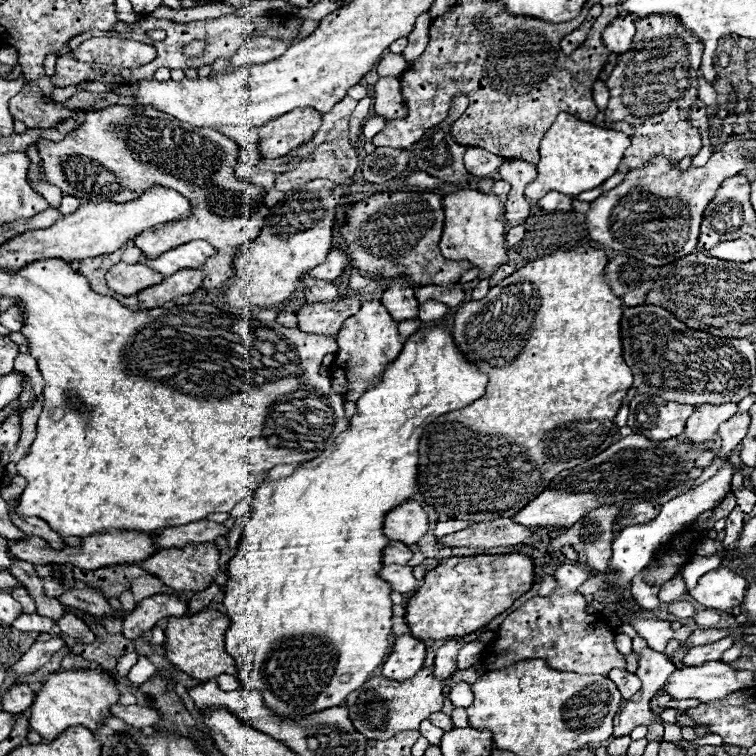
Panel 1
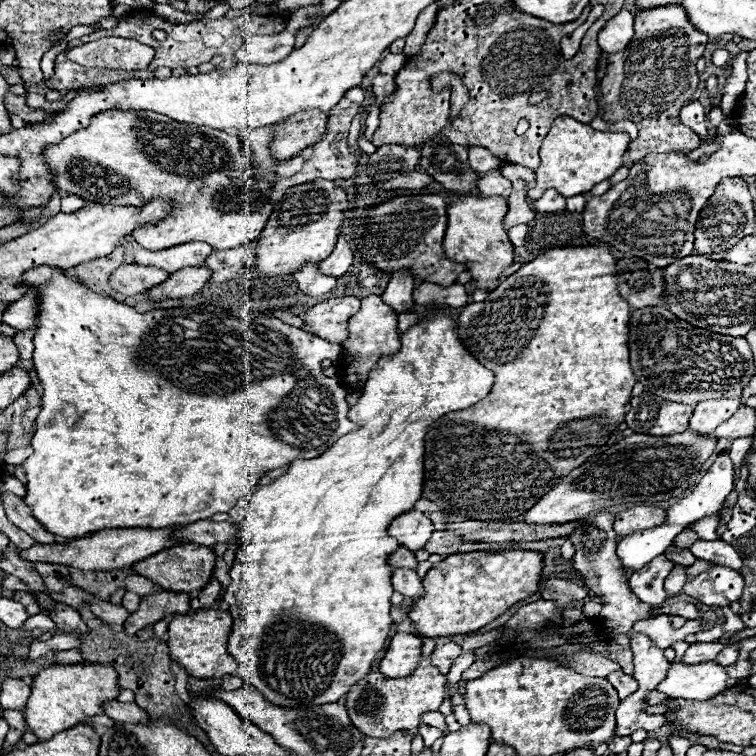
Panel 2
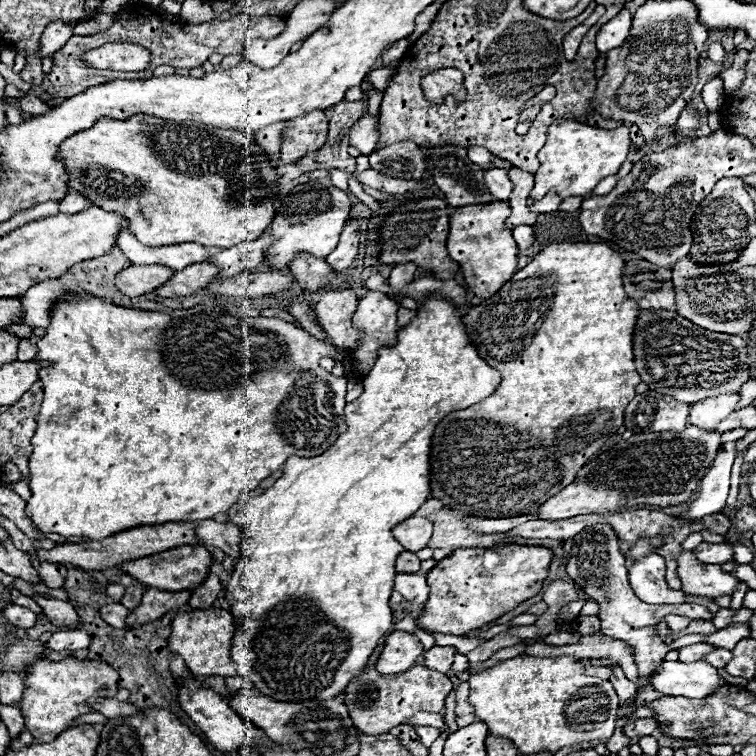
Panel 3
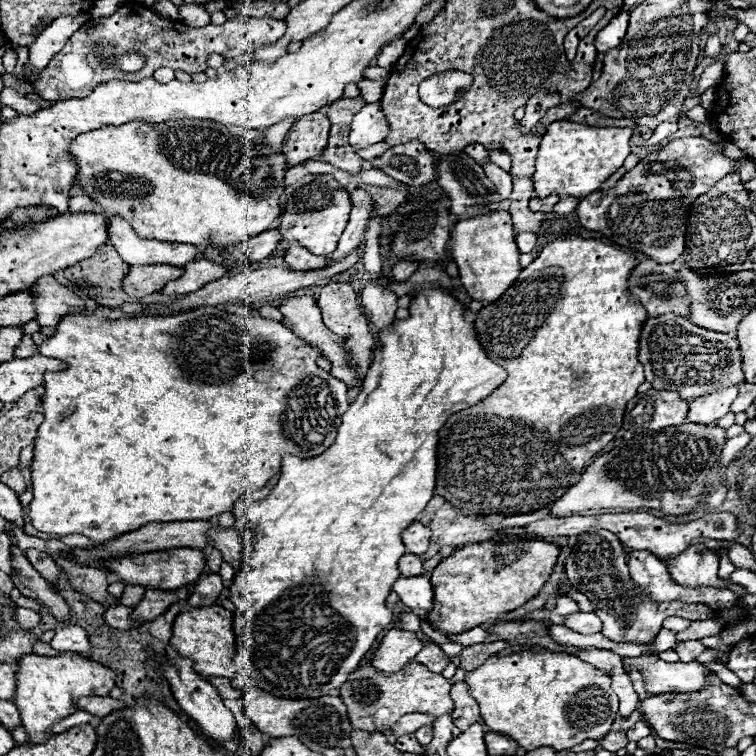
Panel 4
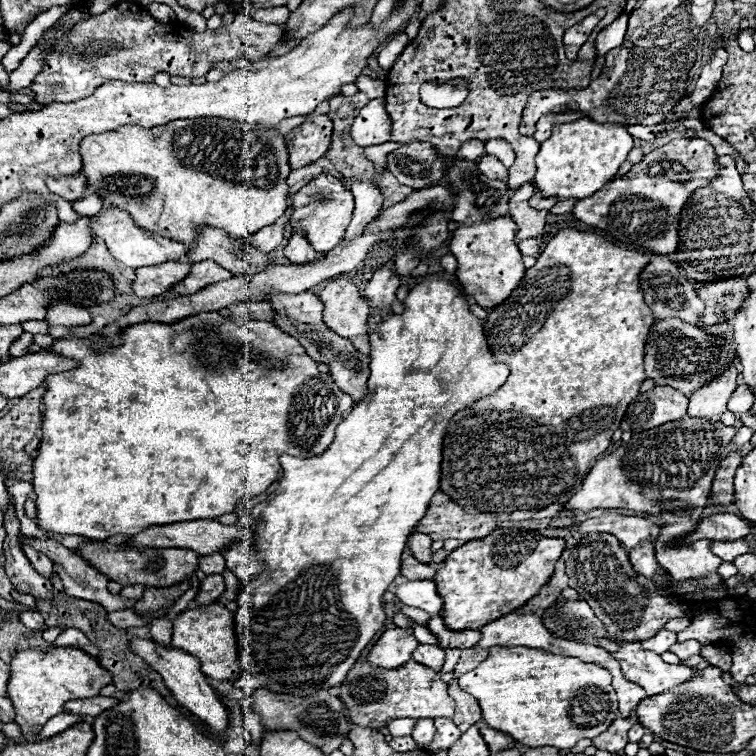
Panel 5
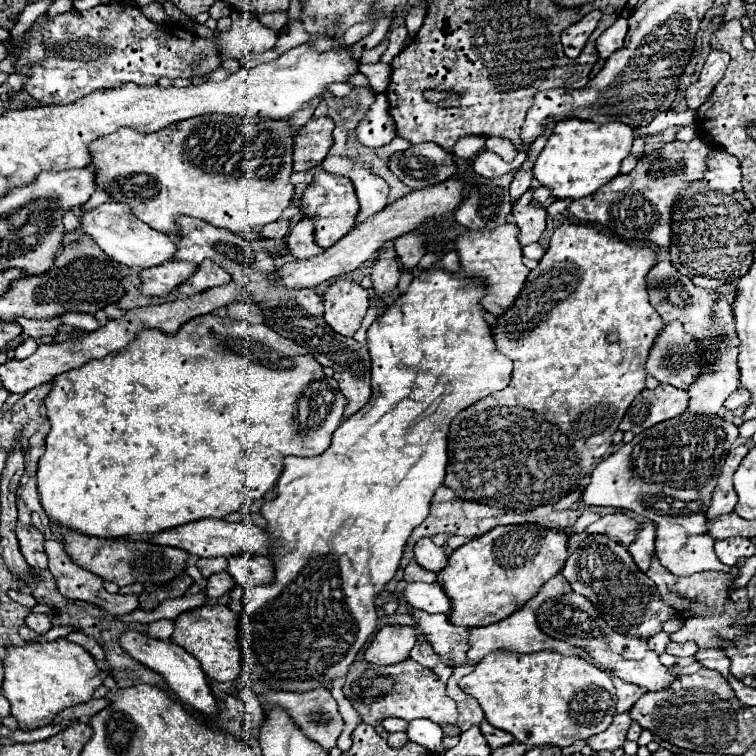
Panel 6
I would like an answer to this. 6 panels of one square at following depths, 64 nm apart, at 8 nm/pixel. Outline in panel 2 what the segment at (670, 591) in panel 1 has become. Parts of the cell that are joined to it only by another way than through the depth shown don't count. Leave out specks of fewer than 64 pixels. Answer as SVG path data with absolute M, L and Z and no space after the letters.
M678 564L670 570L670 576L666 578L666 584L664 584L664 590L668 594L668 598L676 598L682 588L686 584L686 568L680 568Z

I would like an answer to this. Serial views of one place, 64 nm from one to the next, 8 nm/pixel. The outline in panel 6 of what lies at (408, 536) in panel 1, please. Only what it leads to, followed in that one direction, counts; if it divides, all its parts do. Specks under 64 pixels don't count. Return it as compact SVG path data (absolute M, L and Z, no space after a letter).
M420 538L416 544L414 544L414 560L426 568L426 570L432 570L432 572L440 572L446 562L448 562L448 556L444 554L444 550L440 546L434 546L434 542L430 538Z

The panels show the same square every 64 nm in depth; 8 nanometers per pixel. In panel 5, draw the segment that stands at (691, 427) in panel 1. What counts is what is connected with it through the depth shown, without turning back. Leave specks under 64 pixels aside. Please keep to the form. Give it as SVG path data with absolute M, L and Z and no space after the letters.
M732 366L726 374L712 380L708 386L696 390L692 398L688 398L690 400L688 416L708 418L712 422L720 420L720 416L726 412L728 400L736 390L736 376L738 376L738 370Z

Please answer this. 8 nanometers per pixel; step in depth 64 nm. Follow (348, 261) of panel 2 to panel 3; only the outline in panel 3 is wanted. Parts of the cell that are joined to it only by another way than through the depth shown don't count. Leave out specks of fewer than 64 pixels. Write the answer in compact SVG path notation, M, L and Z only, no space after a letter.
M352 218L350 224L340 234L340 242L338 242L336 250L326 258L328 266L332 266L332 270L336 274L340 274L340 272L344 272L346 268L352 266L352 262L354 262L354 258L358 254L358 244L360 244L358 230L360 230L360 224L358 224L356 218Z

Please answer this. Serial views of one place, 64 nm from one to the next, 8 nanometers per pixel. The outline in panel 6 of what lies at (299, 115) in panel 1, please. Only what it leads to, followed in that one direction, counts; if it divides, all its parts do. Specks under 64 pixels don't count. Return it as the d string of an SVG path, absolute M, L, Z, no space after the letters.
M312 118L304 126L300 126L294 134L294 172L304 172L312 166L322 164L330 146L332 146L332 118Z

